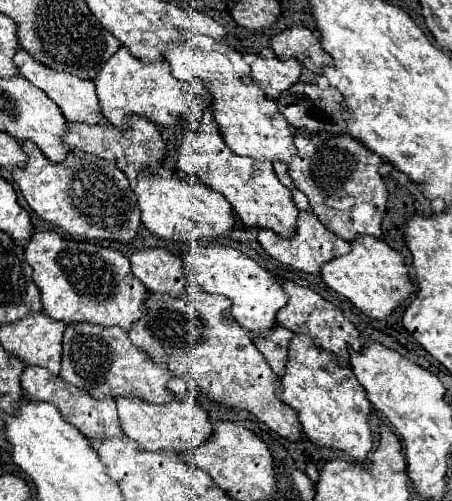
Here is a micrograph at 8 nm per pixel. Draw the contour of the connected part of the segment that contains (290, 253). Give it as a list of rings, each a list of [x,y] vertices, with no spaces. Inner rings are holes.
[[[307,211],[299,213],[297,235],[293,239],[285,241],[279,235],[273,235],[271,231],[259,231],[259,243],[267,251],[267,255],[271,255],[273,259],[277,259],[277,261],[293,267],[295,271],[303,271],[303,273],[309,273],[309,275],[319,275],[323,263],[327,263],[327,261],[331,261],[331,259],[335,259],[335,257],[351,251],[351,243],[349,241],[339,239],[337,235],[333,235],[331,231],[327,231],[323,227],[323,223],[313,213],[307,213]]]

